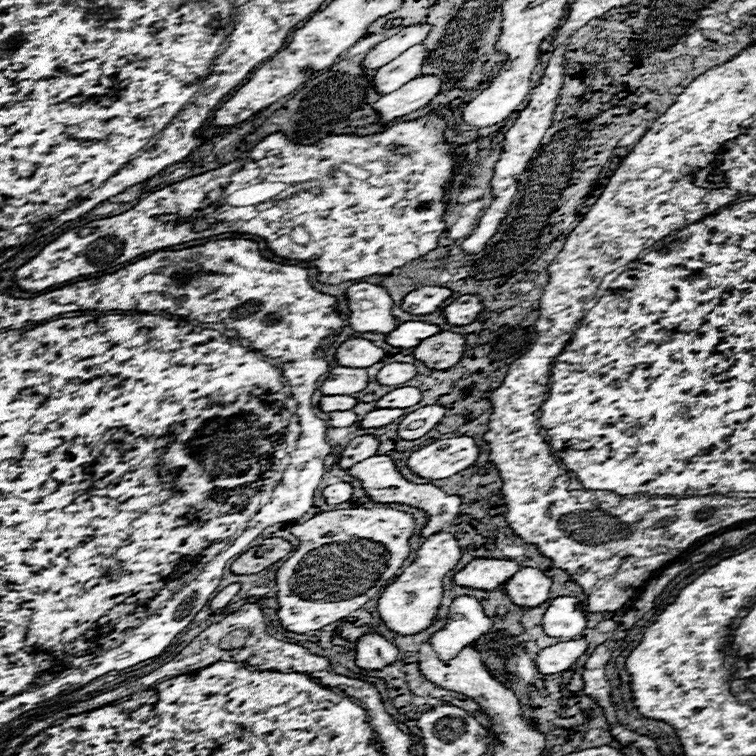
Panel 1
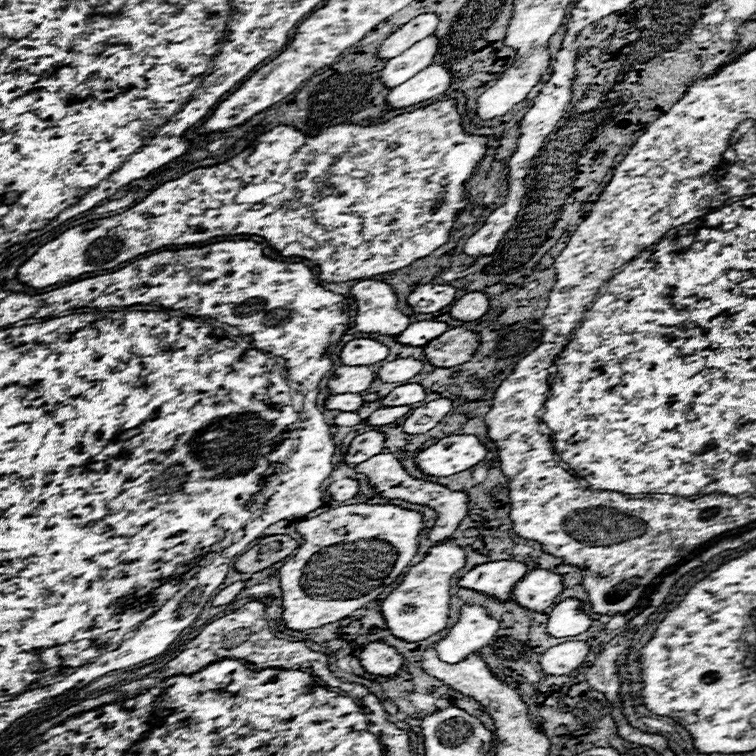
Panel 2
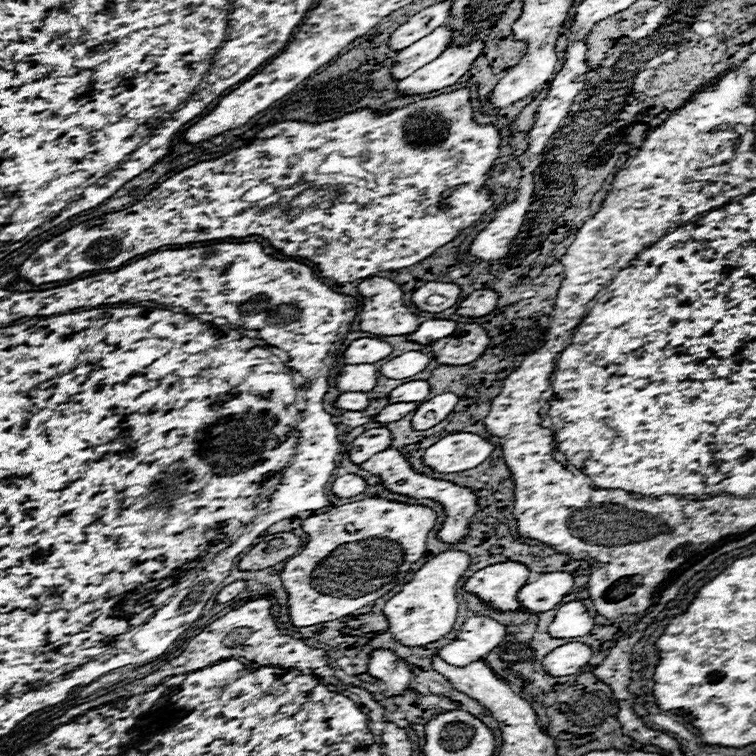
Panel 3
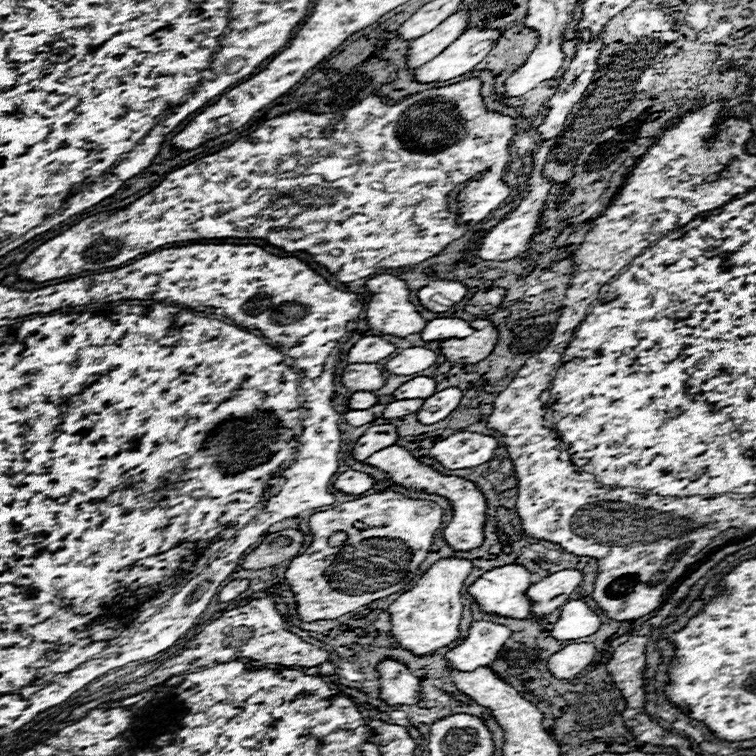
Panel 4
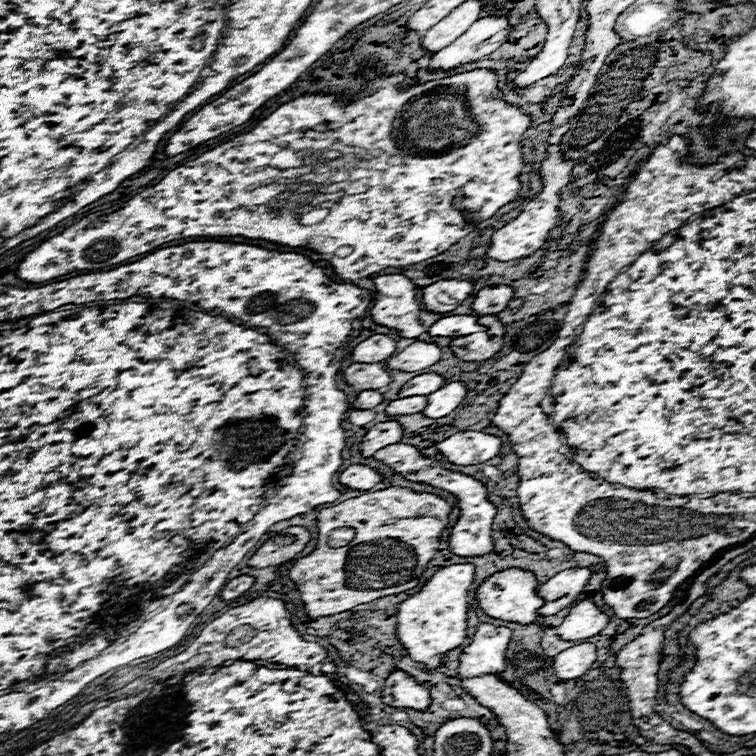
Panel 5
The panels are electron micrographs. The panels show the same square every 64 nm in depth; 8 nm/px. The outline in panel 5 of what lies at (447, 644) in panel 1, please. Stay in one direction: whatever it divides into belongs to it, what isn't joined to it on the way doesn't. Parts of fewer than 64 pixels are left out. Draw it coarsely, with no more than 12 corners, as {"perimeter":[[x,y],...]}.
{"perimeter":[[480,624],[464,648],[460,678],[506,670],[512,630]]}

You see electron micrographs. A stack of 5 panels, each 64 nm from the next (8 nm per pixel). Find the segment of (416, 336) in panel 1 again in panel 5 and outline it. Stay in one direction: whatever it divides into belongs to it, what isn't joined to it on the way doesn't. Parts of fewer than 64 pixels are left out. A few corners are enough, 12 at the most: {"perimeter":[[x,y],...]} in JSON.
{"perimeter":[[476,314],[444,316],[432,324],[432,336],[466,336],[486,326]]}

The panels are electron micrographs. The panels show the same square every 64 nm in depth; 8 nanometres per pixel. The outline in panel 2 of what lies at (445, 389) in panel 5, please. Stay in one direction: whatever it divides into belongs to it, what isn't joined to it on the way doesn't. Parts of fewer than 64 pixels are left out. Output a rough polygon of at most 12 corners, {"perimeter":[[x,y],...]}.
{"perimeter":[[450,398],[416,408],[404,422],[408,434],[432,430],[452,410]]}

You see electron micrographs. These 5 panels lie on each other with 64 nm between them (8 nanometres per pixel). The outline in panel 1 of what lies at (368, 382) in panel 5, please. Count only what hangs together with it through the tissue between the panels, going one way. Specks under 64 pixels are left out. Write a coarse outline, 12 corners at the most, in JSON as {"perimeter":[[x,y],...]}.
{"perimeter":[[336,366],[322,382],[324,396],[356,394],[368,386],[366,368]]}

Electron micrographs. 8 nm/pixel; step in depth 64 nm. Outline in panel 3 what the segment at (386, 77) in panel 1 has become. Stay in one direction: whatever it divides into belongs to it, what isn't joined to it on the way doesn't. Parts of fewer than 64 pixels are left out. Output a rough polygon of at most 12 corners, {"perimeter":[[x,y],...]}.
{"perimeter":[[446,24],[396,56],[392,76],[404,80],[436,60],[452,42]]}

